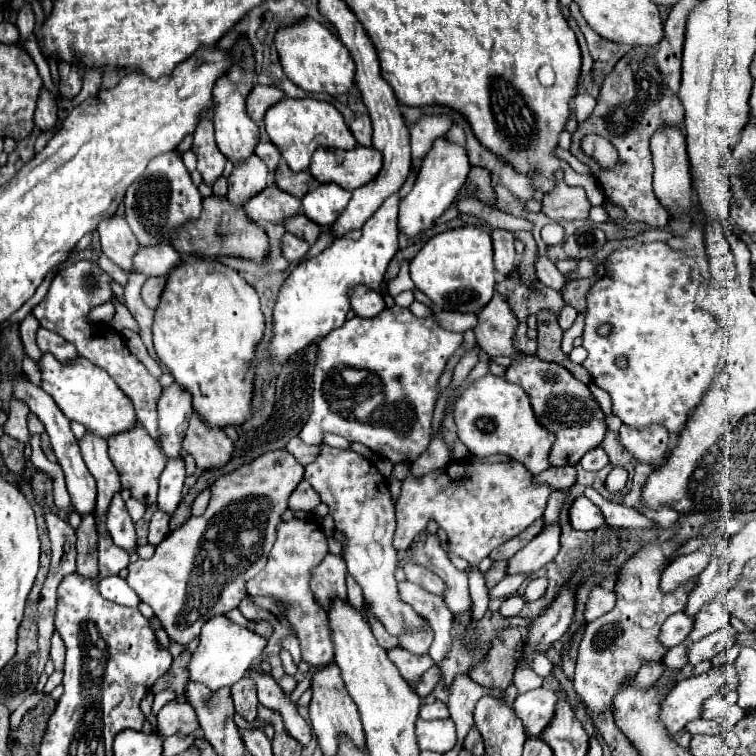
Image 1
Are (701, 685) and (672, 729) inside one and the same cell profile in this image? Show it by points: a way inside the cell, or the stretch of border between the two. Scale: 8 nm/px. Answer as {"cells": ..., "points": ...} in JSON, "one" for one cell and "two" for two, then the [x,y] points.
{"cells":"one","points":[[669,723]]}

